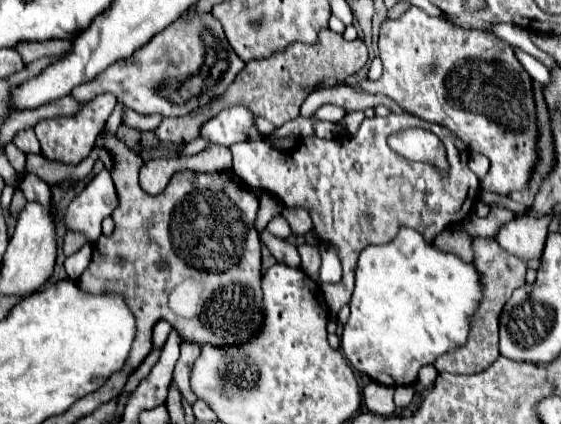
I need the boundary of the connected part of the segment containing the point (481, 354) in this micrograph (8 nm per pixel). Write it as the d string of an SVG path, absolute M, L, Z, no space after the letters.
M489 237L489 239L473 239L473 251L475 251L475 267L479 269L481 277L483 277L483 287L485 287L485 297L481 301L481 307L475 315L477 321L473 321L471 325L471 333L469 333L469 341L465 347L451 351L443 357L439 357L433 367L439 373L453 373L453 375L469 375L469 373L481 373L485 371L489 365L495 363L495 359L499 357L499 313L505 305L505 301L511 297L511 293L525 285L525 269L527 265L519 259L513 257L509 253L505 253L505 249L499 247L499 243Z

